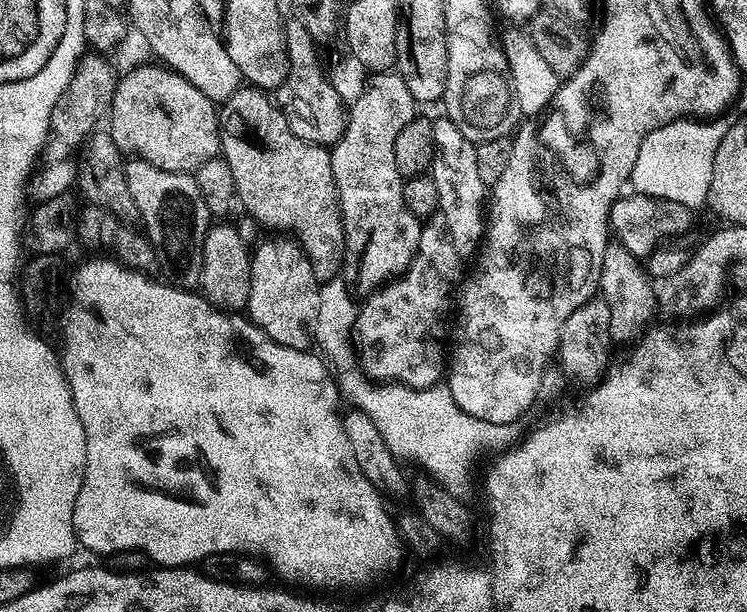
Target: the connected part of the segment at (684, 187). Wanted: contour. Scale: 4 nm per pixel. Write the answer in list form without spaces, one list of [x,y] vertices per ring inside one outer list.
[[[685,118],[646,134],[630,177],[631,191],[650,198],[678,202],[693,210],[699,210],[700,207],[703,209],[708,202],[710,178],[714,174],[714,154],[718,154],[718,146],[722,138],[726,138],[729,127],[729,121],[724,121],[724,118]]]

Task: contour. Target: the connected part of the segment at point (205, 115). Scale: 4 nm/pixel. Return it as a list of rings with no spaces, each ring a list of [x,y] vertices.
[[[151,63],[132,68],[117,79],[106,131],[121,152],[150,162],[158,170],[195,173],[197,168],[220,156],[217,105],[196,84],[186,82],[182,74]]]

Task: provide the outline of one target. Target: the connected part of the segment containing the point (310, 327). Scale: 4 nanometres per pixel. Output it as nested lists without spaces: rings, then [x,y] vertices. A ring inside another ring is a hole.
[[[284,234],[269,236],[272,237],[269,240],[261,239],[250,252],[252,261],[250,262],[250,298],[246,309],[247,315],[253,324],[257,324],[265,334],[274,338],[274,342],[291,348],[311,349],[316,338],[320,284],[310,266],[310,258],[304,252],[299,240]]]

